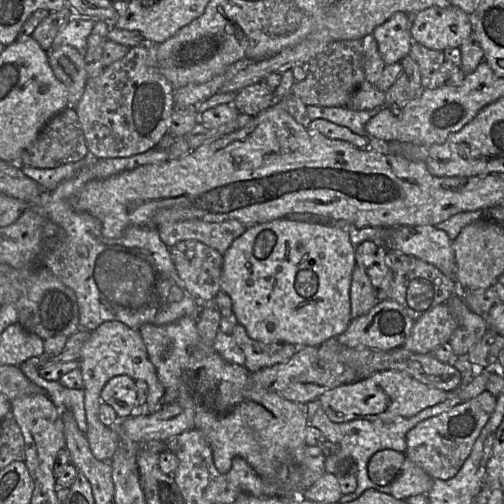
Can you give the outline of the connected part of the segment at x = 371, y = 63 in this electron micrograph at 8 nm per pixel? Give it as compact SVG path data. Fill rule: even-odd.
M367 35L361 40L363 41L366 80L386 93L401 73L401 64L387 64L382 59L378 51L377 42L372 35Z

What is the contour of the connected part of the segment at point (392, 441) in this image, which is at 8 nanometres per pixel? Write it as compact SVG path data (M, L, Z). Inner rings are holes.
M451 393L451 396L444 402L425 408L413 417L397 418L390 422L383 422L381 420L370 421L354 419L343 423L334 423L328 418L324 410L319 408L315 415L309 420L309 425L319 429L325 439L336 446L336 452L330 456L327 456L325 459L325 471L327 473L335 474L337 463L346 457L351 457L355 461L358 468L356 490L353 493L342 495L339 502L349 503L354 501L368 489L374 489L385 494L390 494L390 484L386 486L379 486L372 482L369 478L368 463L371 456L377 451L384 449L391 449L405 453L407 449L406 435L412 428L425 419L450 411L453 407L462 402L465 401L462 401L458 397L457 393Z

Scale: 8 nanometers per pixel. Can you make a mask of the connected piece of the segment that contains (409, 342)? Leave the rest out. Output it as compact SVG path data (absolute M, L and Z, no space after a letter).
M445 303L439 304L414 322L411 334L402 347L418 354L433 353L437 347L449 342L456 326L456 321L450 313L448 306Z

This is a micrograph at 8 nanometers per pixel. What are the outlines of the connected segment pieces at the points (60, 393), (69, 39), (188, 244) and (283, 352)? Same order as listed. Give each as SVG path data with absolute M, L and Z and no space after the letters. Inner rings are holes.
M22 363L19 366L22 373L44 393L60 411L70 411L82 433L86 435L88 423L84 408L83 389L70 389L62 386L58 381L48 381L39 374L39 369L31 364Z
M73 12L69 21L62 27L53 40L52 47L70 45L85 56L87 40L91 34L95 19Z
M196 240L177 243L170 254L186 290L198 307L204 307L220 291L223 255Z
M237 323L231 334L245 355L244 367L250 372L289 361L298 347L289 343L265 344L251 339L245 328Z

